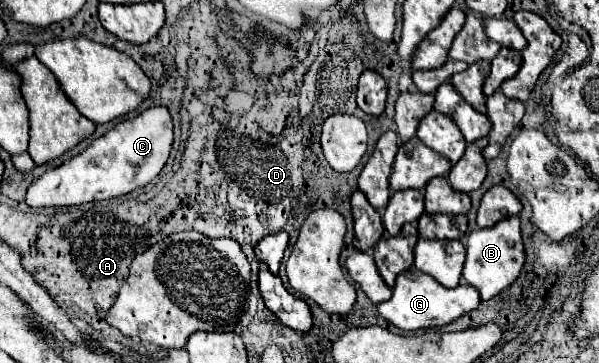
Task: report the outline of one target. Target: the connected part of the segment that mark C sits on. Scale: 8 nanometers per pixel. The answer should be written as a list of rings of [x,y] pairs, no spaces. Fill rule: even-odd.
[[[151,107],[135,119],[127,119],[95,139],[83,153],[65,161],[57,169],[45,171],[27,191],[27,205],[71,207],[89,201],[103,201],[131,193],[147,185],[165,167],[173,145],[173,121],[167,107]]]

